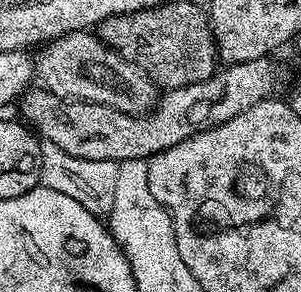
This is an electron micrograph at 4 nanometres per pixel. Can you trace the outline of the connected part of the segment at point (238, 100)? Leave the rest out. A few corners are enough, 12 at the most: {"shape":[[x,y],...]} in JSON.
{"shape":[[267,56],[167,90],[139,115],[32,87],[19,116],[66,155],[142,161],[254,103]]}

